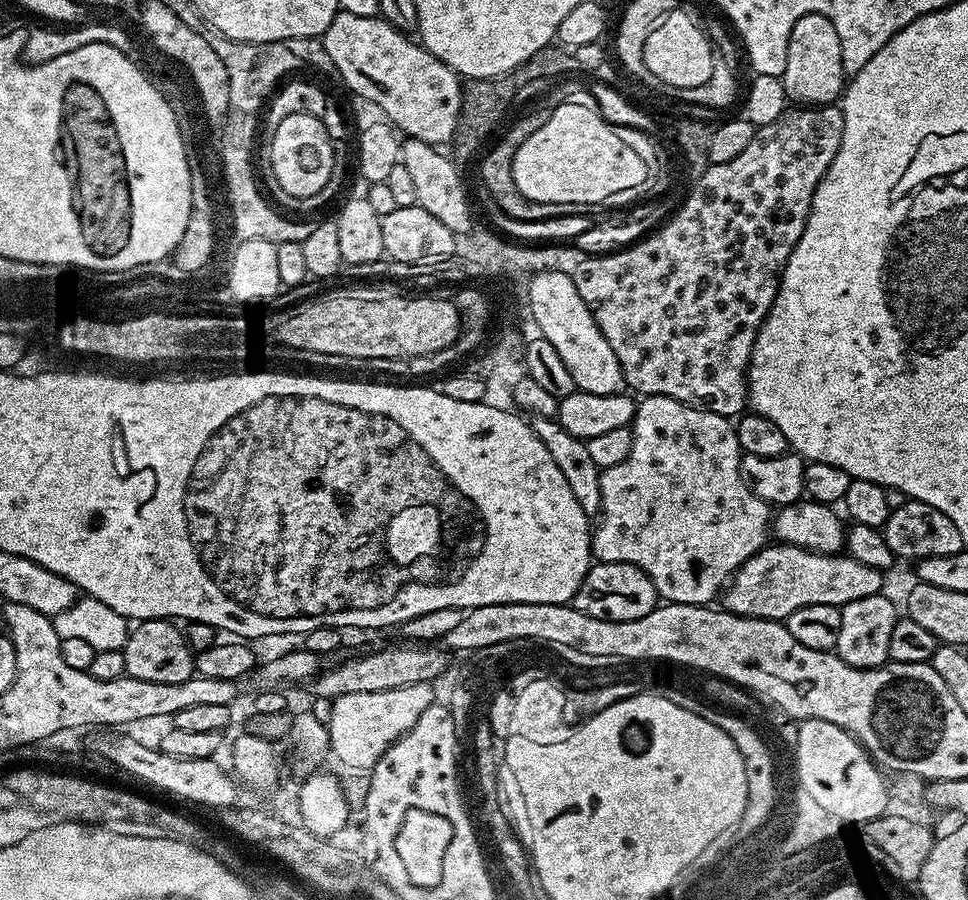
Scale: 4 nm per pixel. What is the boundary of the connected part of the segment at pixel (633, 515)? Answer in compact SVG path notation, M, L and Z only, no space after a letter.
M644 396L637 403L636 416L630 425L632 429L632 445L630 454L626 454L626 462L618 462L618 466L603 469L600 474L602 486L602 502L600 515L595 521L592 533L592 554L599 563L622 562L630 566L638 566L654 582L657 597L669 604L703 604L711 605L712 600L721 595L722 589L732 579L732 575L749 560L755 552L765 547L770 540L770 529L774 512L770 505L752 493L752 486L740 473L740 457L742 455L736 437L735 423L729 417L708 412L705 408L696 408L692 404L684 404L669 396Z

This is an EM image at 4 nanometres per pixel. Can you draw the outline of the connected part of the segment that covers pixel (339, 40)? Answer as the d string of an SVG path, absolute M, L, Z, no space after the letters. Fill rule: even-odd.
M343 10L337 12L334 22L323 34L322 41L326 53L337 67L337 74L341 81L356 96L377 104L384 111L383 119L399 130L405 137L425 140L435 146L451 141L456 134L456 127L460 121L460 107L462 106L461 77L446 62L442 62L423 44L412 40L411 35L405 34L401 29L394 27L379 15L363 16L350 14Z

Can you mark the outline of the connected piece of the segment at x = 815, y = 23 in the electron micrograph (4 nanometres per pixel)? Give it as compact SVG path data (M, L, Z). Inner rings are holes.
M806 14L794 22L782 79L793 105L832 106L841 99L846 87L842 42L838 42L838 30L834 30L834 22L830 22L830 18L822 14Z

